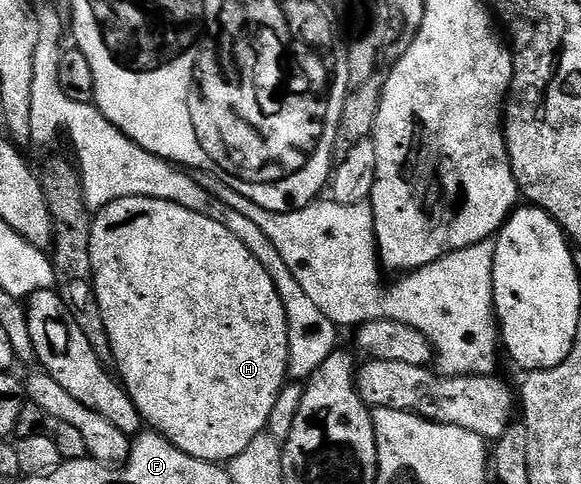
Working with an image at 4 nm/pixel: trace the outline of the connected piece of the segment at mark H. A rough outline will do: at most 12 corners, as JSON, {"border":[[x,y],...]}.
{"border":[[94,216],[144,424],[230,464],[289,379],[285,305],[225,225]]}

